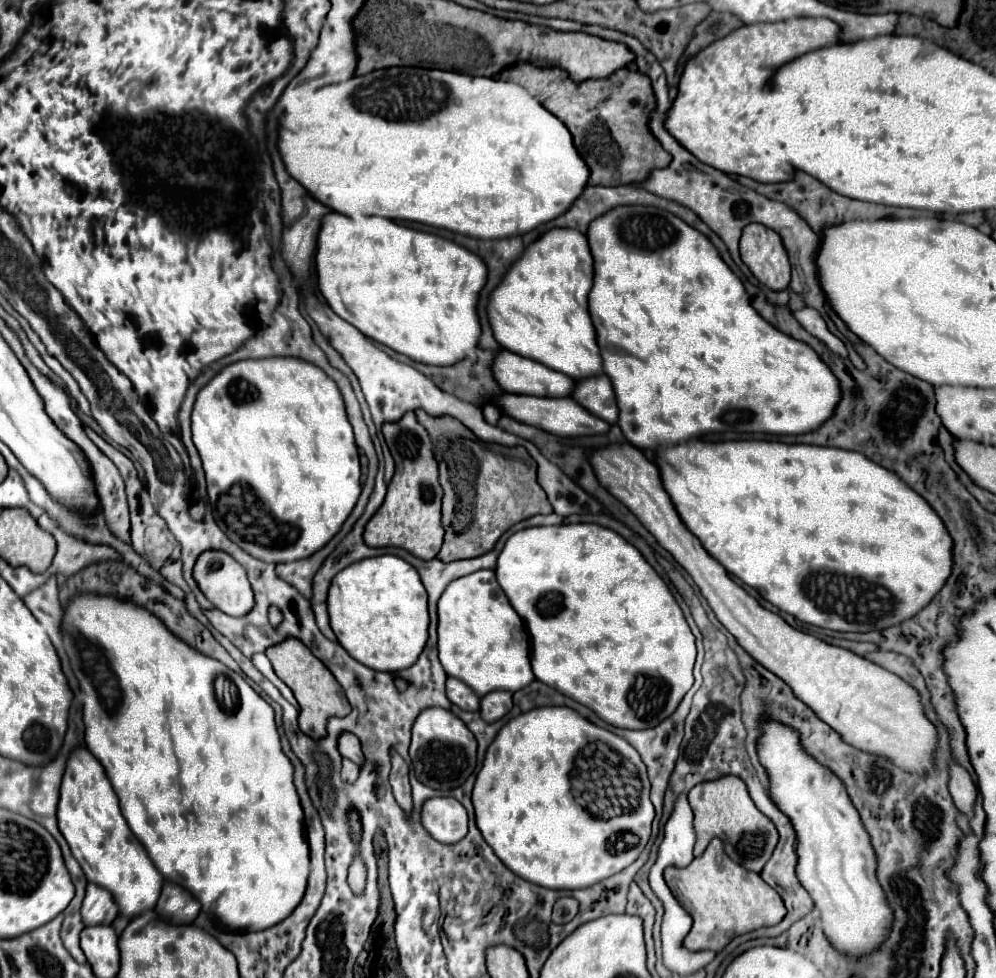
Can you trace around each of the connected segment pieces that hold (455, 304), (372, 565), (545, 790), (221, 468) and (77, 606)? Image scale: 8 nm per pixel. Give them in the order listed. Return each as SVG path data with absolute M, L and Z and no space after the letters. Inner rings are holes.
M327 213L317 233L317 287L329 307L365 337L391 347L419 363L451 365L475 349L481 327L475 315L477 295L487 281L483 259L439 235L415 231L381 217L345 217Z
M395 555L369 557L339 571L327 597L331 629L341 647L375 671L411 667L427 643L427 593L415 567Z
M539 707L505 723L487 747L483 767L477 773L473 787L473 807L483 839L515 875L547 889L583 889L625 869L647 845L651 837L651 821L655 817L653 803L649 801L649 787L647 769L625 739L593 725L569 707ZM587 743L593 743L593 761L583 761L581 755L575 759Z
M269 357L269 359L247 359L237 361L221 369L199 393L193 407L193 443L203 459L203 469L207 477L207 491L209 501L213 507L213 517L221 531L243 551L249 555L267 561L267 563L289 563L297 559L305 559L319 551L323 545L329 543L329 539L339 533L343 521L349 517L351 509L355 507L359 495L361 495L361 463L359 453L353 441L353 429L345 417L345 405L341 401L341 393L333 379L325 377L319 367L305 365L305 361L297 361L295 357Z
M77 593L77 597L71 597L63 607L61 635L71 669L79 679L79 687L83 691L83 723L87 749L105 767L105 773L119 797L123 817L127 819L137 839L145 845L151 861L161 871L161 875L173 883L185 885L185 889L189 889L201 901L203 911L213 913L235 931L261 931L289 917L289 913L301 903L301 897L305 893L309 875L309 845L303 831L303 809L293 785L293 765L281 751L271 705L263 701L239 673L227 669L213 657L205 657L201 651L175 637L159 617L155 617L151 611L147 613L147 609L135 605L135 601L119 601L113 595L101 597L95 593Z

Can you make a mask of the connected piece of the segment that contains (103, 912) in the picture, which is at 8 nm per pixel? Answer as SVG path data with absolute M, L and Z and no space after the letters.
M95 883L87 885L87 895L83 899L81 915L85 925L109 925L117 917L117 903L107 889L101 889Z

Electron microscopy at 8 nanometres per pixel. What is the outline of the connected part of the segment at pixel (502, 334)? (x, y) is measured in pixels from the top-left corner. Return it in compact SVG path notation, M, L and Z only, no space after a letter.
M551 229L543 233L537 241L525 247L521 257L509 267L501 283L489 295L487 317L493 329L493 337L507 351L549 365L549 369L561 371L575 381L577 377L589 377L589 373L603 373L595 329L587 311L587 293L591 285L593 257L589 253L589 243L585 241L585 235L577 229Z

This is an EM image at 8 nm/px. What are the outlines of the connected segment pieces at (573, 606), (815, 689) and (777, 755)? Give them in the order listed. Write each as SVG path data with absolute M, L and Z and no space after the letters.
M595 525L529 527L511 535L497 559L497 581L531 635L533 675L623 729L649 729L669 717L693 685L695 637L665 581L619 533Z
M613 443L595 449L589 463L597 481L619 499L645 529L667 549L679 565L693 577L701 595L707 599L719 623L737 639L737 643L755 657L765 669L781 677L819 719L833 727L849 745L875 755L887 755L901 769L925 773L931 767L931 755L937 743L937 731L923 715L919 695L905 681L897 681L893 673L855 655L843 647L829 645L813 635L793 629L777 613L763 609L745 589L727 575L725 567L715 561L679 519L669 495L665 493L659 469L637 447L629 443Z
M765 721L761 731L759 759L769 773L771 795L777 807L791 819L797 833L797 877L821 913L825 935L837 949L853 957L871 953L885 939L893 911L885 905L885 893L877 885L877 863L859 813L849 803L841 781L799 747L799 737L793 729L777 721Z

